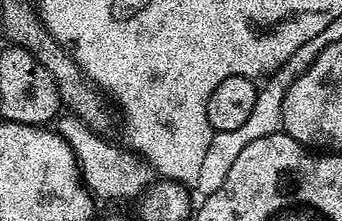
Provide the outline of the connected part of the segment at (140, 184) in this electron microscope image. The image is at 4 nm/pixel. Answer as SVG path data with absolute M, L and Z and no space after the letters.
M71 113L59 116L56 130L60 136L74 149L79 162L81 179L85 186L97 198L133 199L144 194L154 181L154 170L143 156L129 148L122 148L106 141L105 136L94 132L76 115Z

